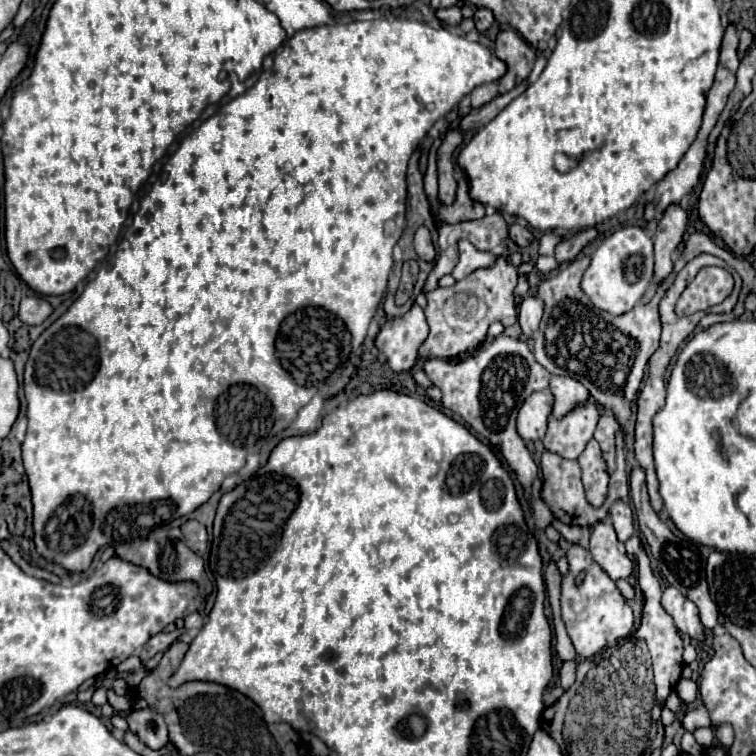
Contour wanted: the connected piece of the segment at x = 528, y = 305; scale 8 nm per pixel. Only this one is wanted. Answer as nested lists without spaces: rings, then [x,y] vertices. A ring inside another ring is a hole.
[[[527,295],[523,299],[523,303],[519,305],[519,325],[527,337],[531,337],[537,331],[543,309],[545,309],[545,303],[541,303],[541,297],[537,297],[537,295],[535,297]]]

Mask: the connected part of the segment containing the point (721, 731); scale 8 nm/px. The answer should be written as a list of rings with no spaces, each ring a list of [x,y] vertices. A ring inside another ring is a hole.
[[[721,725],[721,727],[717,729],[717,733],[715,733],[717,743],[719,743],[721,747],[729,749],[729,747],[731,747],[731,733],[733,733],[733,729],[731,729],[729,725]]]

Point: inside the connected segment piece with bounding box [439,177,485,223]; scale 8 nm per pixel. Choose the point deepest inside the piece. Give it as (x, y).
(464, 208)

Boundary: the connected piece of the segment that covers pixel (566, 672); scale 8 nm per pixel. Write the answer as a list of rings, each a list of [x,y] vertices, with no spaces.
[[[565,661],[559,671],[559,677],[561,677],[561,687],[569,689],[571,683],[575,681],[575,661]]]

